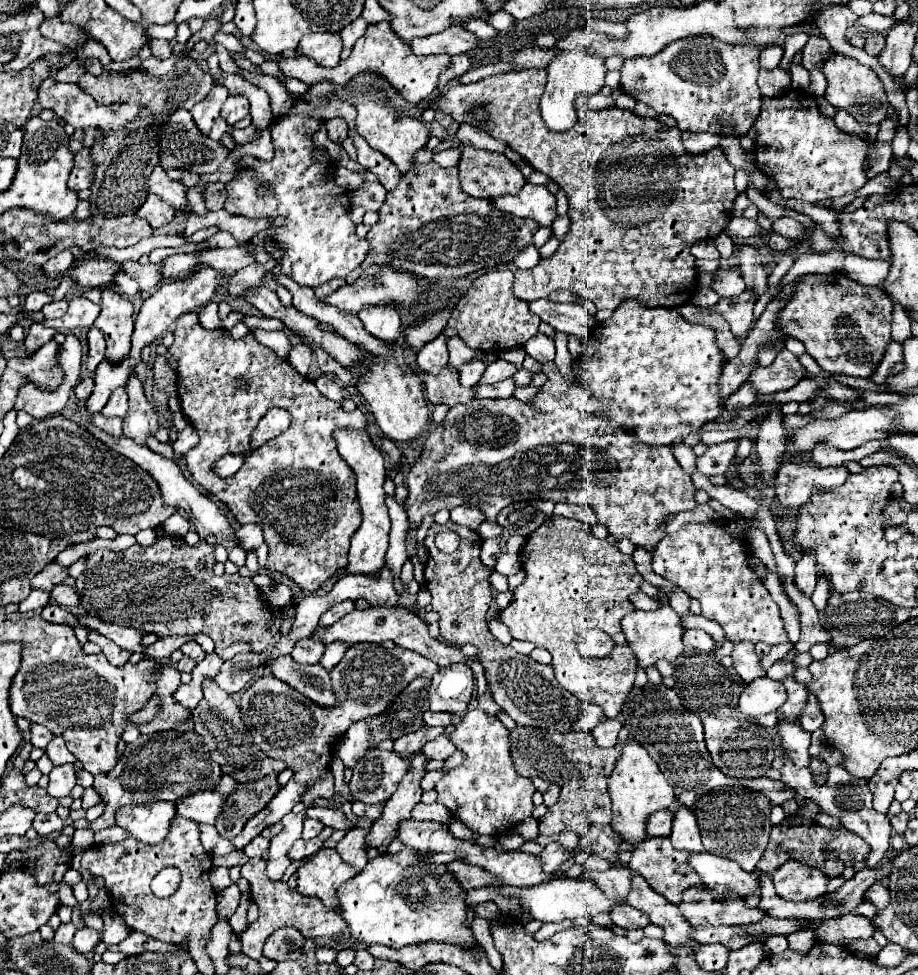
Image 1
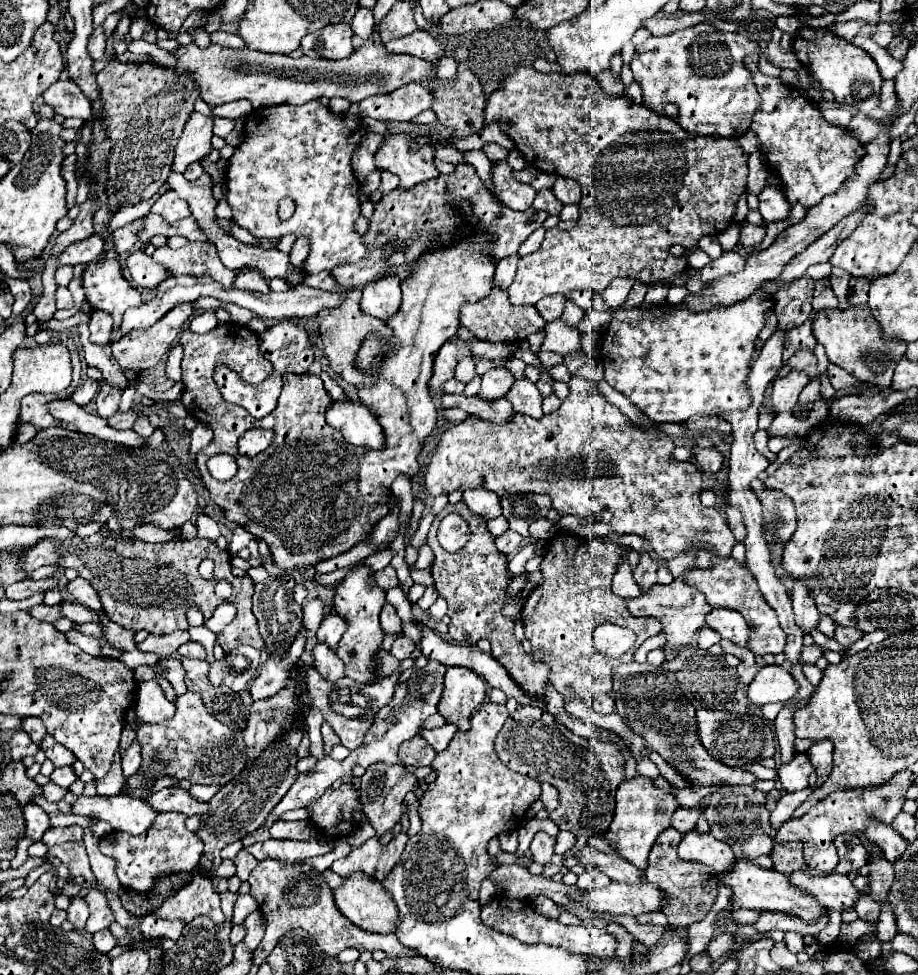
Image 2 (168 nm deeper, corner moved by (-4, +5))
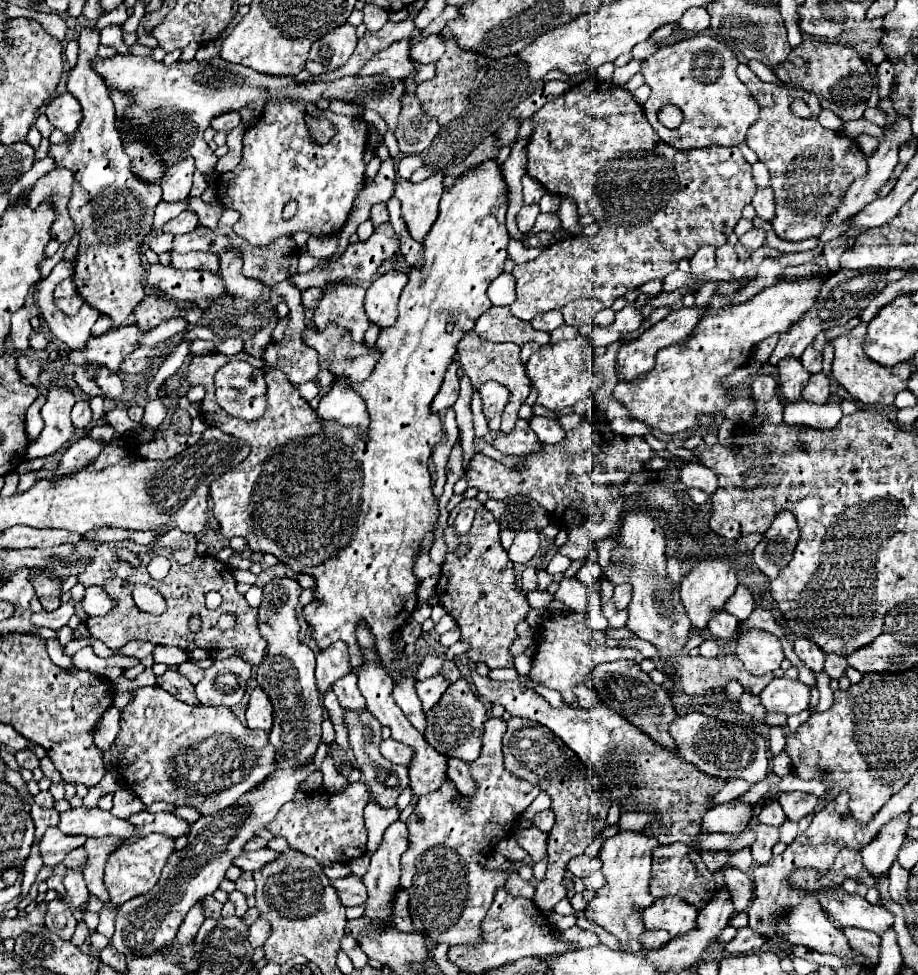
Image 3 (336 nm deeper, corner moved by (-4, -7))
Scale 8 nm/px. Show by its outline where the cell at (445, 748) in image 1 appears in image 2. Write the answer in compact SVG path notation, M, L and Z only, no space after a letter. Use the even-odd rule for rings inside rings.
M416 735L416 737L412 737L400 745L398 755L406 765L424 767L424 765L432 765L436 751L432 749L432 745L424 737Z

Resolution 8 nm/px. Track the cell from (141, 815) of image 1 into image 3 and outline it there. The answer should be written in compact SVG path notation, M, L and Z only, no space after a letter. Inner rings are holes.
M98 807L88 809L70 809L60 813L58 829L66 835L86 835L86 837L108 837L114 835L118 839L130 839L136 835L136 825L126 819L114 817L110 811L102 811Z

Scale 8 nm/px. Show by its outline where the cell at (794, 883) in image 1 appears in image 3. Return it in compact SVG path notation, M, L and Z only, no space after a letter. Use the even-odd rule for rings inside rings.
M834 889L832 893L828 893L828 891L818 893L820 905L834 919L832 923L836 927L850 925L850 927L874 931L878 935L882 935L888 927L892 927L894 917L882 905L870 905L864 897L846 893L846 891L842 893L842 901L836 895L838 895L838 889Z

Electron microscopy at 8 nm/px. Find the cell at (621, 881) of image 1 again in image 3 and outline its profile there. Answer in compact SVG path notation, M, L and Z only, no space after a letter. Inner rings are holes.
M582 891L582 893L576 893L570 903L576 911L586 911L586 907L592 903L594 895L596 895L596 891Z

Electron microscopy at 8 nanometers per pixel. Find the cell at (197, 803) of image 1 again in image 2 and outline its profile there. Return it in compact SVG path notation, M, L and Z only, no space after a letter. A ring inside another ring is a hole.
M174 787L162 789L162 791L152 793L150 797L146 797L146 801L158 813L176 811L176 813L182 813L186 817L192 817L192 815L202 815L204 811L208 811L208 803L194 801L190 797L190 793L182 787L180 789L174 789Z

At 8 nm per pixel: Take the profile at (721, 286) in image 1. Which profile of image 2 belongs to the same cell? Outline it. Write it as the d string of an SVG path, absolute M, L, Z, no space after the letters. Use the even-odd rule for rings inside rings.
M734 249L730 251L724 251L718 259L710 261L700 273L698 277L704 281L704 283L710 283L714 281L716 277L722 277L722 275L732 275L732 273L738 273L744 269L744 263L746 259L742 255L738 255Z

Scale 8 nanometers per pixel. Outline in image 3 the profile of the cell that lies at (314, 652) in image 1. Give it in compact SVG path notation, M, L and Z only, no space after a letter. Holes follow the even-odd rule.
M350 673L344 679L338 679L336 683L332 683L332 691L338 697L338 701L340 701L342 707L354 709L354 711L366 709L364 697L360 695L360 691L356 687L356 675L354 673Z

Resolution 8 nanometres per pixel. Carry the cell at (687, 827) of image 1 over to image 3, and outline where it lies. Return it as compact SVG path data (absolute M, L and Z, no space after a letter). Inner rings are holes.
M724 867L718 873L722 875L724 887L728 889L728 893L732 897L736 911L746 911L748 901L752 899L752 881L748 879L748 875L736 867Z

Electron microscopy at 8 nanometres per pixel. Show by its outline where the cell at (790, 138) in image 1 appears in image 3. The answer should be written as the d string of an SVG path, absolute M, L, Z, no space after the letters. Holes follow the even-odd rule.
M746 63L738 65L738 77L760 105L760 117L750 127L746 143L770 171L776 197L776 219L772 221L774 231L780 239L810 239L816 235L816 231L820 231L824 215L828 215L828 211L840 203L840 195L844 195L848 183L868 171L866 157L852 139L824 129L818 123L816 113L820 109L820 103L814 95L796 87L778 87L774 83L764 83L748 69ZM794 99L806 99L806 105L812 109L810 119L802 119L792 113L790 105Z

